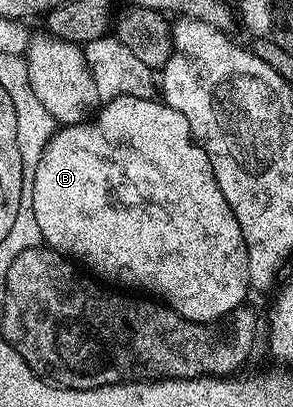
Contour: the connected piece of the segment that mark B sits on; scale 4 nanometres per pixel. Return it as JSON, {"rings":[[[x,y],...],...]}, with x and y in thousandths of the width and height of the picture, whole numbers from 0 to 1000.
{"rings":[[[410,236],[372,243],[304,295],[253,307],[215,307],[143,369],[123,413],[123,442],[109,452],[109,511],[123,531],[123,550],[137,550],[143,592],[174,614],[222,624],[256,646],[283,644],[311,663],[304,671],[324,686],[362,698],[420,693],[423,700],[447,703],[447,708],[430,705],[447,715],[495,717],[549,737],[642,786],[741,791],[747,781],[761,781],[768,771],[788,771],[809,752],[843,740],[840,713],[850,715],[857,700],[846,678],[846,609],[833,600],[833,570],[819,570],[819,550],[805,550],[805,531],[778,491],[765,491],[765,472],[751,472],[751,452],[737,452],[737,432],[724,423],[724,403],[700,369],[662,344],[642,295],[614,275],[601,275],[601,265],[570,260],[563,248]]]}

